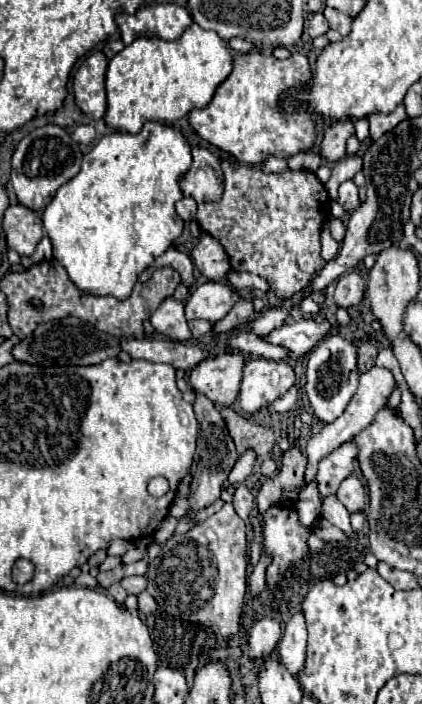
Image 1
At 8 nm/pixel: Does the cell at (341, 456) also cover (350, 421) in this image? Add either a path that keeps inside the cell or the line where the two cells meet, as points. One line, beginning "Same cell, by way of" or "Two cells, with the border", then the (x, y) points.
Two cells, with the border (315, 480), (320, 459), (332, 453), (336, 447), (341, 447), (342, 443), (353, 440)

